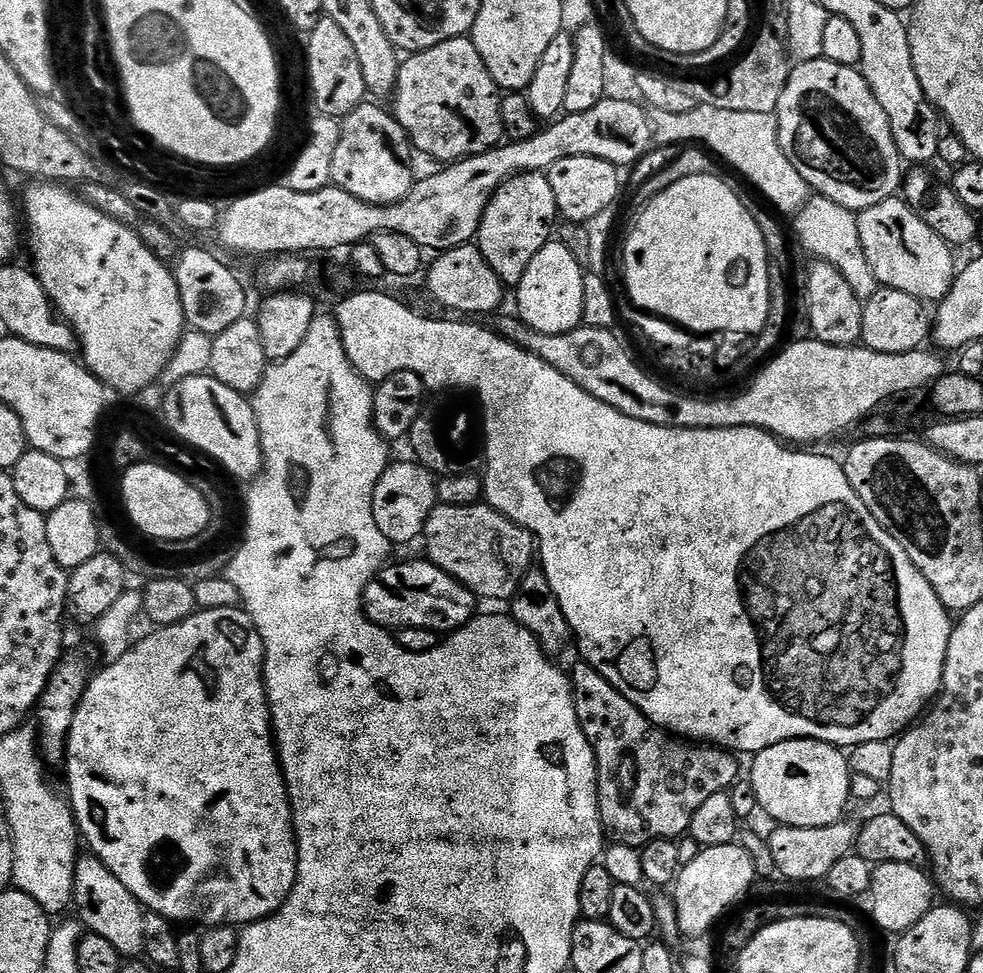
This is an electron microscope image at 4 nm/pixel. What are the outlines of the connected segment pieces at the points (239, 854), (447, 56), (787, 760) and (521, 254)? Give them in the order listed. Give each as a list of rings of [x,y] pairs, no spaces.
[[[197,610],[190,618],[174,626],[156,628],[149,636],[133,643],[122,658],[111,661],[95,673],[88,682],[88,689],[76,707],[74,722],[68,735],[66,769],[68,792],[73,816],[79,835],[92,847],[91,855],[102,861],[138,898],[140,905],[149,912],[162,914],[173,922],[192,920],[200,912],[200,903],[212,888],[213,925],[243,926],[252,924],[276,912],[286,902],[296,881],[296,832],[292,829],[292,807],[286,790],[280,758],[272,735],[272,715],[268,709],[268,695],[264,689],[264,643],[252,619],[243,610],[205,612]]]
[[[468,36],[450,38],[438,46],[430,46],[425,52],[411,53],[401,63],[394,99],[390,104],[391,111],[404,131],[405,137],[424,156],[432,160],[441,160],[447,166],[457,160],[465,160],[467,156],[477,156],[489,152],[505,139],[502,126],[502,110],[500,102],[502,90],[490,78],[490,70],[486,70],[486,62],[482,62],[482,54],[478,54],[478,46]]]
[[[787,740],[755,753],[753,760],[756,761],[752,764],[750,782],[754,786],[756,803],[776,819],[777,825],[813,828],[832,824],[845,815],[844,807],[850,804],[850,782],[853,775],[848,770],[847,755],[833,744],[817,740]]]
[[[524,172],[521,176],[510,178],[492,195],[492,201],[482,214],[475,243],[482,258],[486,258],[490,270],[498,274],[501,282],[506,286],[515,286],[522,282],[522,274],[526,274],[538,250],[550,243],[557,224],[554,190],[550,190],[547,175],[542,172]]]

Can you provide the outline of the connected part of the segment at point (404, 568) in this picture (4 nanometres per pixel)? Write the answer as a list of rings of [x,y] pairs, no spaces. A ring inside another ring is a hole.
[[[427,558],[389,563],[362,589],[364,614],[380,628],[421,628],[437,634],[451,634],[477,615],[478,597],[462,582],[446,574]]]

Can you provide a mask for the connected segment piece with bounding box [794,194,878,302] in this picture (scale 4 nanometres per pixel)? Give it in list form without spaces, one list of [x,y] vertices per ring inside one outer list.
[[[816,194],[808,199],[801,212],[796,213],[796,236],[800,244],[809,252],[809,257],[825,260],[850,282],[850,290],[854,290],[861,302],[869,300],[877,290],[877,282],[870,270],[870,262],[866,262],[866,250],[862,250],[862,238],[858,238],[857,213],[838,206],[830,198]]]

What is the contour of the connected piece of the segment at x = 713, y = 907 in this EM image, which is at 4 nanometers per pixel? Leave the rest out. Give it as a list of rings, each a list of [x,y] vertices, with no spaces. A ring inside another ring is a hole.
[[[739,843],[700,848],[697,856],[688,865],[681,867],[670,892],[676,904],[681,937],[706,935],[715,926],[716,919],[731,904],[738,903],[744,892],[750,891],[752,883],[757,883],[757,880],[750,854],[746,854],[746,850]]]

